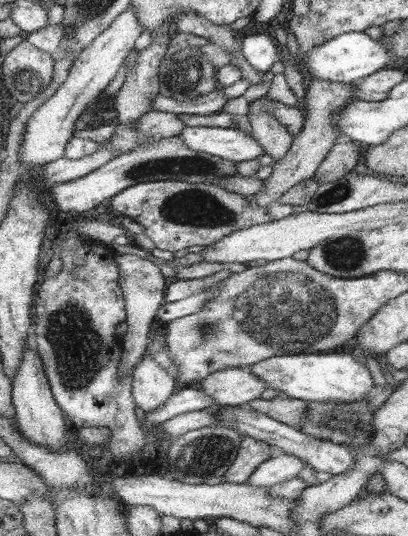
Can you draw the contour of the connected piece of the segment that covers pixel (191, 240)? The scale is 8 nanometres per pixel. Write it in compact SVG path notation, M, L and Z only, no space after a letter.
M146 181L125 188L107 204L121 217L130 217L139 223L155 248L174 253L191 246L207 248L235 231L273 221L267 215L268 207L252 203L251 196L231 193L208 183Z

